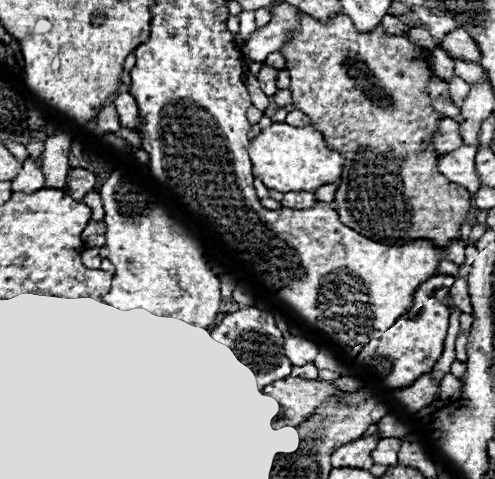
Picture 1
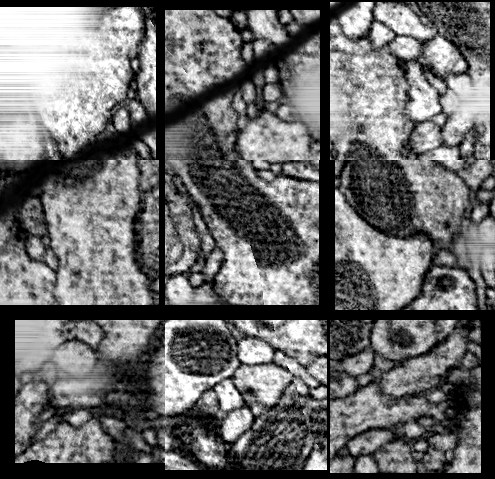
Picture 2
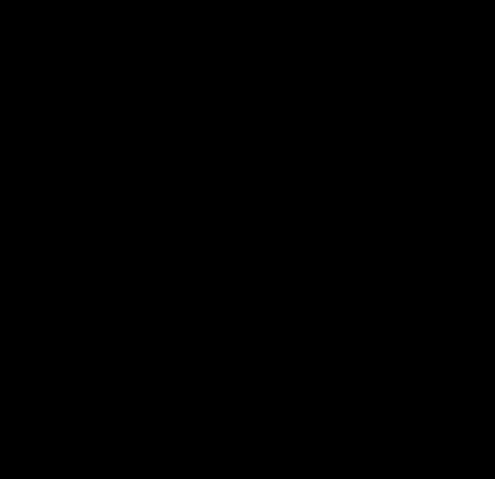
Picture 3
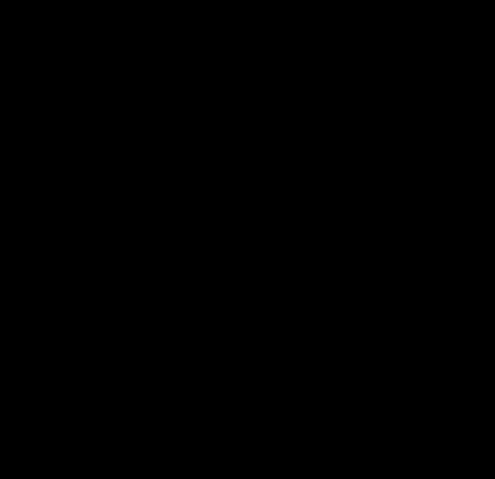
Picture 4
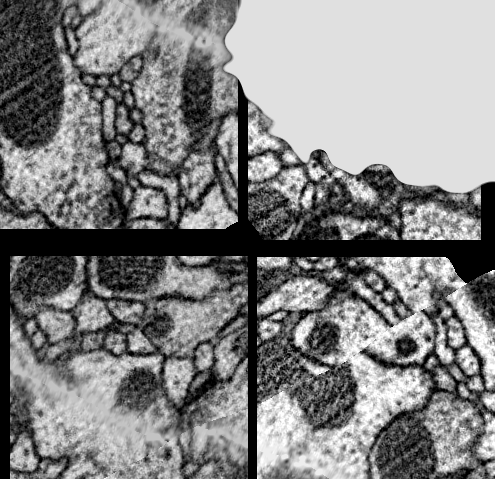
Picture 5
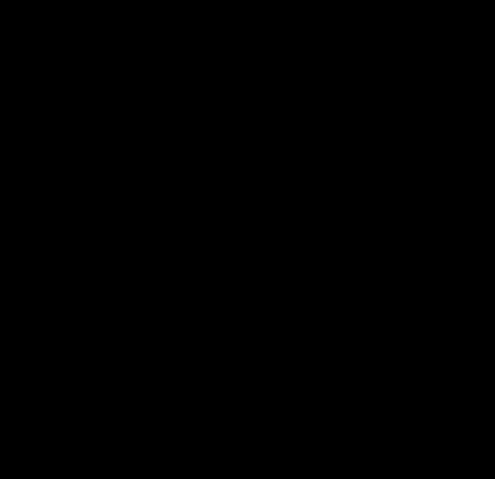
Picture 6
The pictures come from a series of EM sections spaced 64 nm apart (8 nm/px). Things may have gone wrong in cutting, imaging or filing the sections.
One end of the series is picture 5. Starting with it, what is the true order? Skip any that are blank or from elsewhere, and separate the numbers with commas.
5, 1, 2

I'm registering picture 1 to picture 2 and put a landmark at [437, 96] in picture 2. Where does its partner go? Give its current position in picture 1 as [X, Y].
[450, 93]

